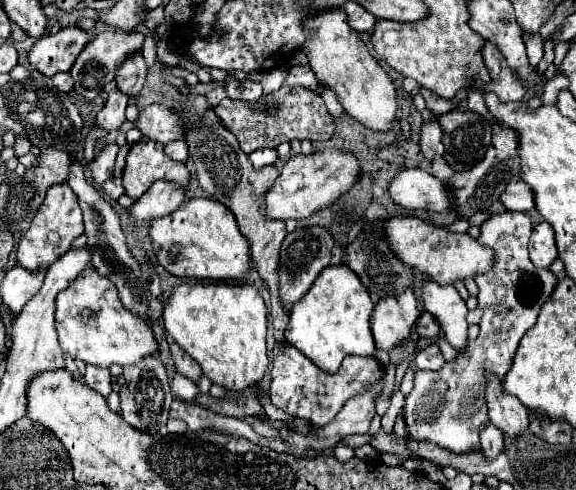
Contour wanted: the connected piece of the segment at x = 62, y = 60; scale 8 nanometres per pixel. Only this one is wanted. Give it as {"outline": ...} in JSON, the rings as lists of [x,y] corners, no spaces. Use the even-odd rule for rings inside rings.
{"outline":[[[78,26],[62,28],[54,36],[36,40],[36,44],[28,54],[28,60],[44,76],[54,76],[56,72],[68,72],[70,66],[74,64],[74,58],[78,56],[78,52],[82,52],[82,46],[88,40],[90,36]]]}

